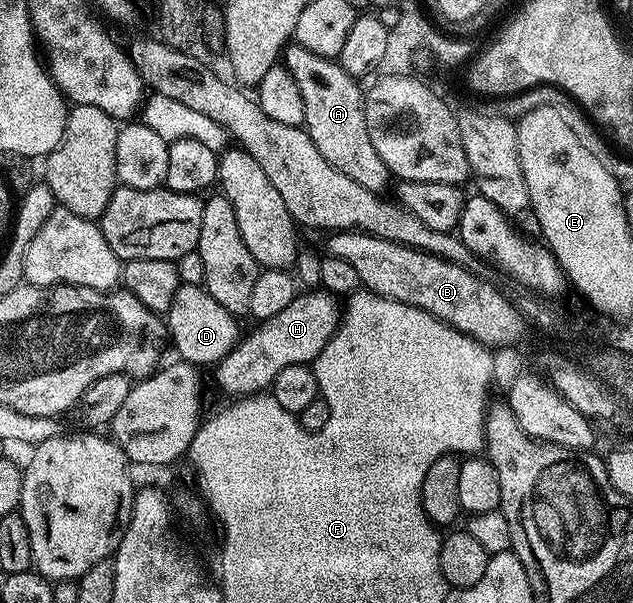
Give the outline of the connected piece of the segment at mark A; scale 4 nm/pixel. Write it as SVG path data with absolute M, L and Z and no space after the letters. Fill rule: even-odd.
M291 44L282 51L282 65L297 80L297 88L301 88L301 101L305 104L305 120L303 126L307 135L317 144L317 152L337 168L337 172L345 172L349 180L357 180L361 188L369 188L383 192L389 179L389 171L385 160L377 156L377 148L373 148L373 140L369 140L369 128L365 124L363 111L364 91L359 91L360 83L339 67L338 61L317 56L317 52L309 52L309 48Z

